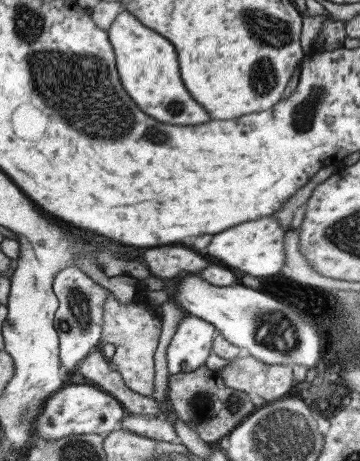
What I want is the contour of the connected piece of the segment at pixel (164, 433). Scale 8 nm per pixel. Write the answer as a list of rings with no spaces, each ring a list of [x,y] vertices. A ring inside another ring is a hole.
[[[129,415],[121,421],[121,429],[133,431],[136,435],[157,439],[158,441],[172,442],[177,441],[177,432],[175,431],[173,418],[160,419],[151,416]]]

